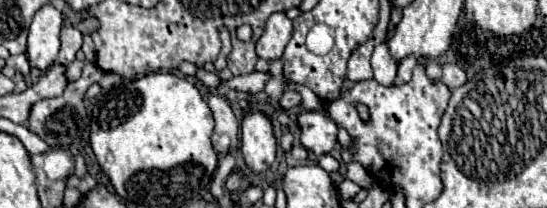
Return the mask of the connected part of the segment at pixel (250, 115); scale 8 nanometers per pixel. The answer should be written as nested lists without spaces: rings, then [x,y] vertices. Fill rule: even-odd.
[[[250,110],[242,120],[242,154],[252,172],[266,170],[276,158],[276,136],[272,120],[260,112]]]

